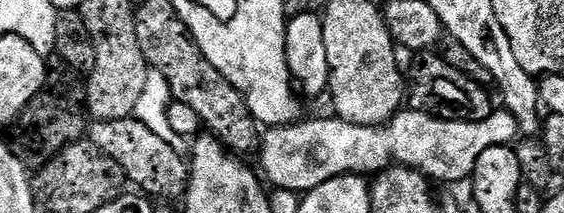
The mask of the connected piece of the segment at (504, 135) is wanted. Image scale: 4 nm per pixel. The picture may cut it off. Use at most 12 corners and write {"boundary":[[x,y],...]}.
{"boundary":[[402,108],[380,126],[336,116],[264,131],[264,181],[308,192],[390,166],[472,179],[518,137],[504,108],[478,122]]}

